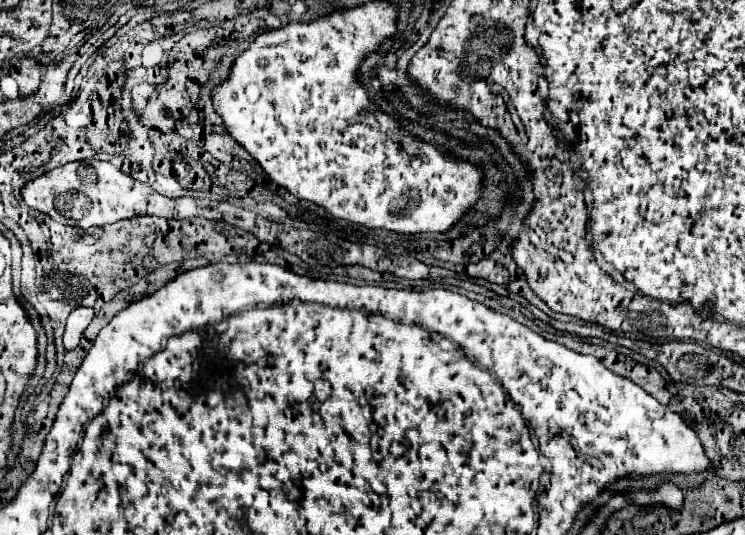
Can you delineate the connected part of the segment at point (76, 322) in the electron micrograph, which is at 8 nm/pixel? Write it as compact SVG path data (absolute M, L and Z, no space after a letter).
M81 307L81 309L75 309L69 319L67 319L67 325L65 325L65 335L63 335L63 345L65 345L65 351L71 351L79 345L79 339L81 339L81 333L87 329L87 325L91 323L95 311L89 309L89 307Z

